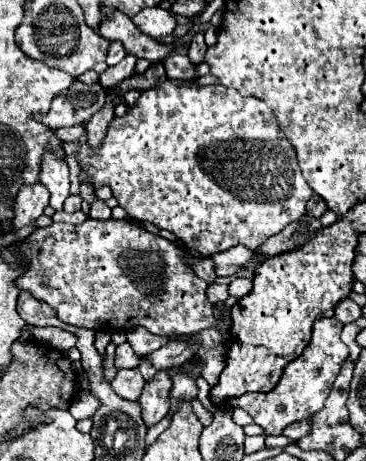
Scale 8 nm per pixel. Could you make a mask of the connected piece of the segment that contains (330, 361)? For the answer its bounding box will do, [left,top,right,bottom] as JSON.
[228,318,348,436]

